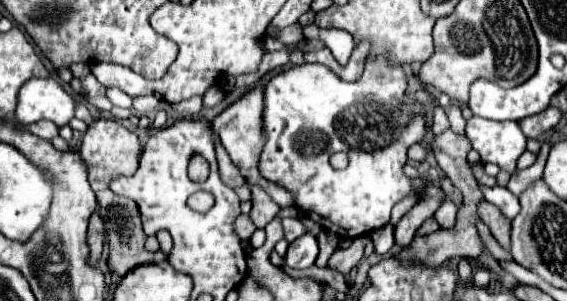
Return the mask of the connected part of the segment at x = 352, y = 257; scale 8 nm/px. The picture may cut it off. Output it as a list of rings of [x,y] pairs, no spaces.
[[[359,235],[359,237],[355,237],[355,239],[351,241],[349,249],[337,249],[337,251],[333,253],[333,257],[329,259],[329,265],[335,267],[335,269],[339,269],[341,273],[351,271],[351,269],[357,267],[357,263],[361,261],[363,249],[365,249],[365,245],[367,245],[369,241],[371,241],[371,235]]]

